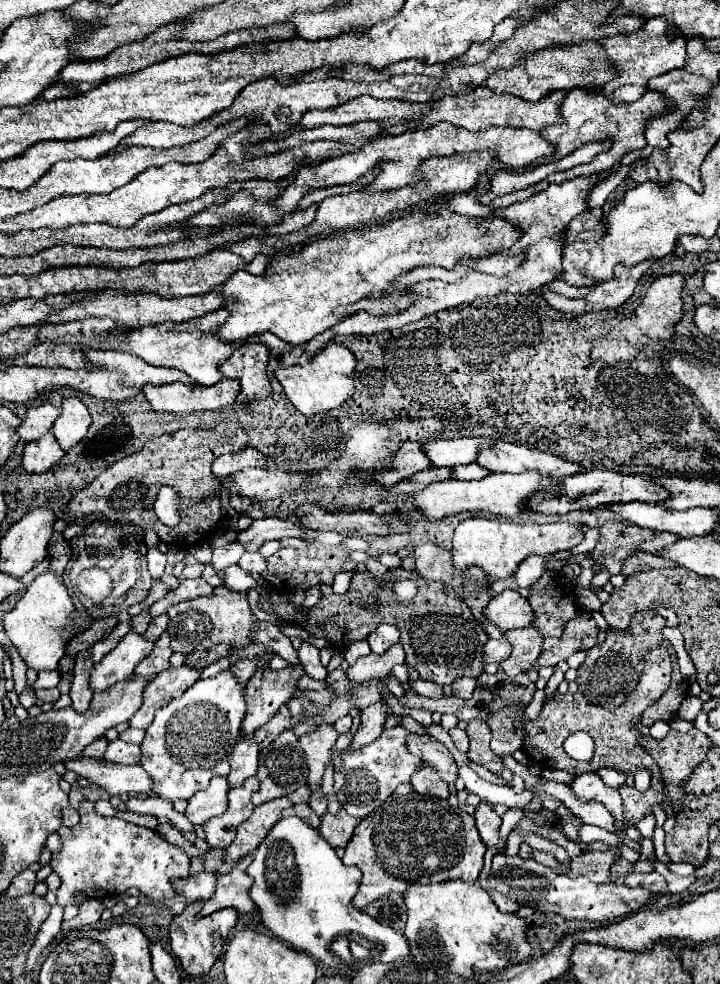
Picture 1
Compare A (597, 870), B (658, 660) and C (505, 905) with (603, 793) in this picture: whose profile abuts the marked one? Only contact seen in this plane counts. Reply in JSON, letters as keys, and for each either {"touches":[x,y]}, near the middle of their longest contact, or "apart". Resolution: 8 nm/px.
{"A":"apart","B":{"touches":[585,771]},"C":"apart"}

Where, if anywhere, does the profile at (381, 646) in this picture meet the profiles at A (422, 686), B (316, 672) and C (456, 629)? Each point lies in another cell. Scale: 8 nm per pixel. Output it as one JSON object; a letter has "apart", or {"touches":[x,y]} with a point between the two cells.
{"A":"apart","B":"apart","C":{"touches":[387,623]}}

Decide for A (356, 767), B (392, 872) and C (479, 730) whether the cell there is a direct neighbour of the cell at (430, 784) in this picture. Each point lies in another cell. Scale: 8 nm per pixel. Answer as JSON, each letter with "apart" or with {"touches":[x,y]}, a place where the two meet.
{"A":{"touches":[414,773]},"B":{"touches":[429,795]},"C":"apart"}

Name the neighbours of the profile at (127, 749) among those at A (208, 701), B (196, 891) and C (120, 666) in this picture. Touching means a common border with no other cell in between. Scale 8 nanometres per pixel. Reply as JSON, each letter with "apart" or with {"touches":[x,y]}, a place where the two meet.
{"A":{"touches":[140,754]},"B":"apart","C":"apart"}

